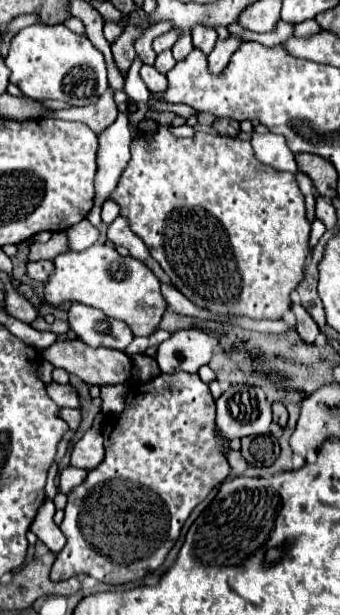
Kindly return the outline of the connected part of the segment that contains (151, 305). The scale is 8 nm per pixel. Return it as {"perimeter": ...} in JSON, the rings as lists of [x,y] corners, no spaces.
{"perimeter":[[[95,244],[83,252],[59,254],[53,264],[55,272],[45,286],[45,300],[53,306],[61,302],[81,302],[99,308],[109,318],[123,320],[133,336],[151,336],[167,310],[167,300],[161,294],[161,284],[155,274],[143,262],[121,256],[115,248]]]}

